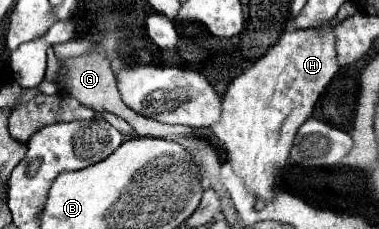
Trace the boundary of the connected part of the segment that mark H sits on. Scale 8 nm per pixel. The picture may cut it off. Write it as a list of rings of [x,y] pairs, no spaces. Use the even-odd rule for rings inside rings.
[[[327,23],[319,29],[285,31],[253,67],[227,87],[221,119],[211,127],[211,133],[223,143],[231,167],[255,197],[267,199],[277,189],[277,177],[287,163],[297,129],[311,117],[321,91],[337,71],[335,23]]]

